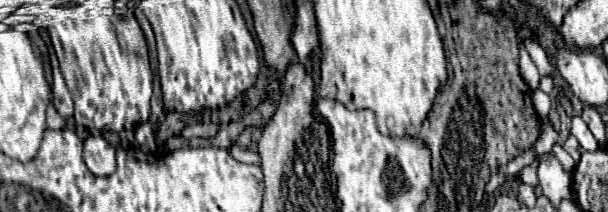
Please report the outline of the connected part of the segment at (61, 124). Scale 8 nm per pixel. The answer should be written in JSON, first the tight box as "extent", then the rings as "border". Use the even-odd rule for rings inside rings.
{"extent":[47,106,65,130],"border":[[[53,106],[47,108],[47,128],[49,130],[63,130],[65,128],[65,118]]]}

